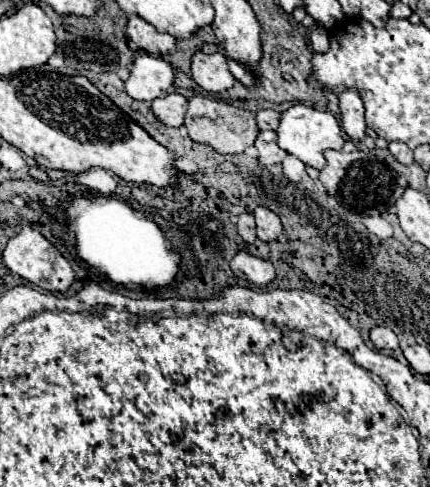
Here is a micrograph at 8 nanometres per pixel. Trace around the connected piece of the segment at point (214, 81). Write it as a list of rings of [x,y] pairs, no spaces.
[[[197,51],[191,63],[191,77],[209,93],[221,93],[235,85],[235,77],[231,75],[227,59],[221,53],[205,55],[203,51]]]

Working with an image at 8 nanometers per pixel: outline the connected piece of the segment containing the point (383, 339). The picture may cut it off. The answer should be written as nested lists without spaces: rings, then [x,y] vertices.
[[[373,327],[371,329],[371,341],[377,349],[383,349],[383,351],[395,351],[399,349],[399,339],[395,337],[395,333],[387,327]]]

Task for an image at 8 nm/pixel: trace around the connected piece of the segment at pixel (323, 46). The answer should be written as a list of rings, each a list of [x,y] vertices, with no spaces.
[[[315,27],[311,37],[309,37],[311,45],[313,45],[313,51],[317,53],[325,53],[329,49],[329,37],[327,37],[327,29],[325,27]]]

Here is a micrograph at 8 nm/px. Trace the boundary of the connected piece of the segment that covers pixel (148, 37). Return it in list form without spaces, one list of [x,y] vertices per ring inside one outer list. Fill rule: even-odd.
[[[131,15],[127,23],[127,37],[139,49],[147,51],[149,55],[169,55],[175,53],[175,37],[169,33],[159,33],[151,23],[141,19],[139,15]]]

